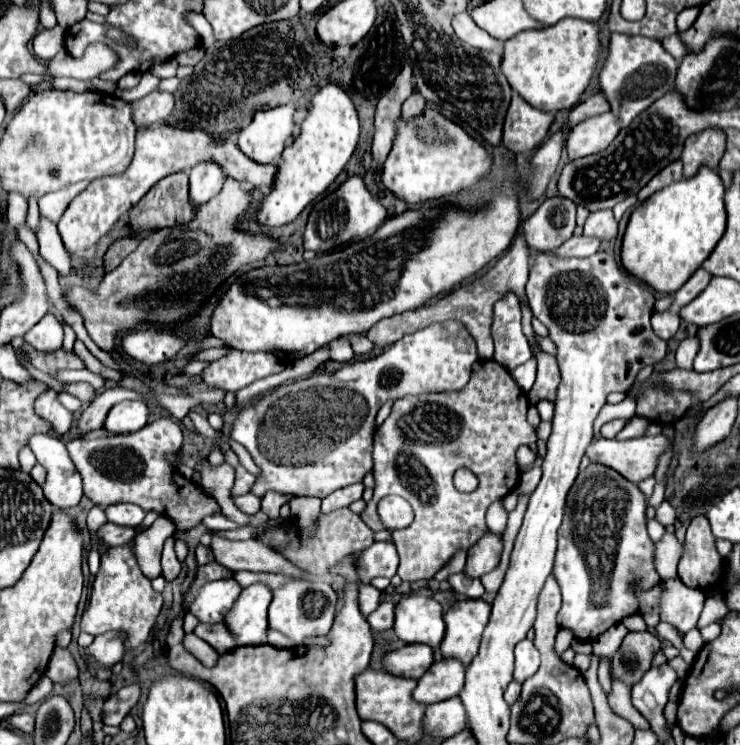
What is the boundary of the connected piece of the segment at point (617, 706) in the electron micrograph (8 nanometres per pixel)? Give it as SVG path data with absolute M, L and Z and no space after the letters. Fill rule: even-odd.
M613 678L613 692L609 696L609 704L619 716L627 718L635 728L649 728L647 720L631 704L631 688L623 684L619 678Z

